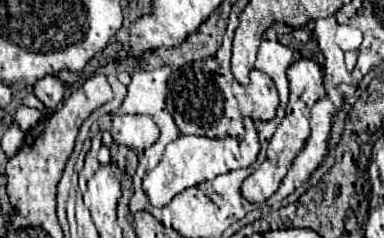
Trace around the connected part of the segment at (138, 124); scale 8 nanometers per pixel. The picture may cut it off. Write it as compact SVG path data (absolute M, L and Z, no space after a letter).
M149 114L113 116L113 126L109 132L117 144L131 150L149 148L159 138L157 124L153 122L153 118L149 118Z

